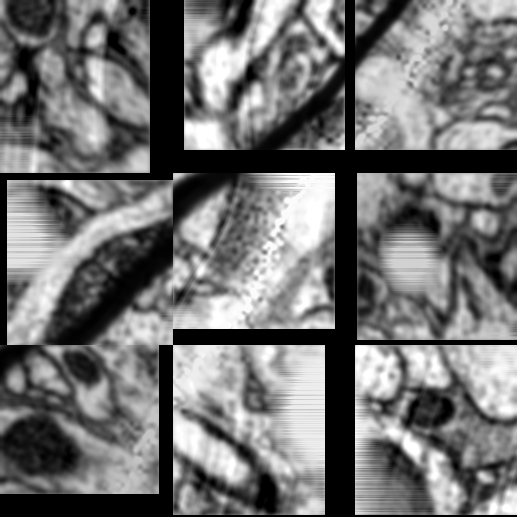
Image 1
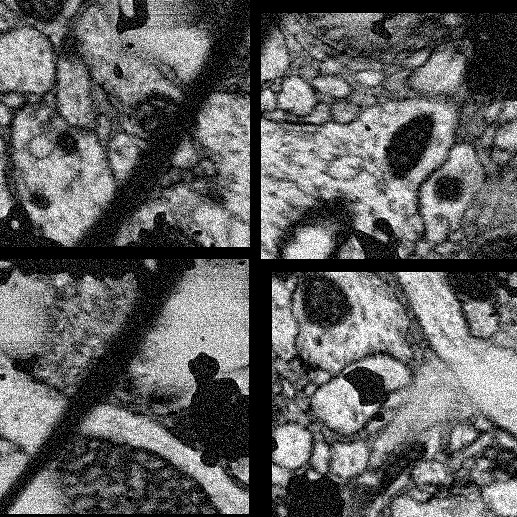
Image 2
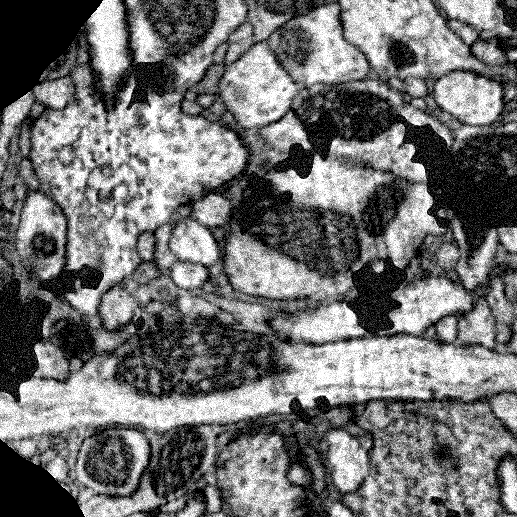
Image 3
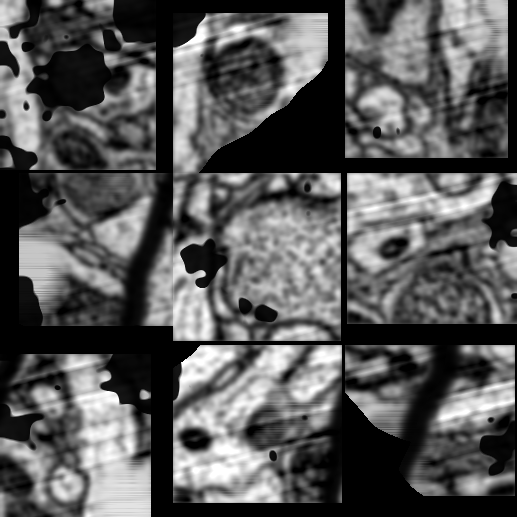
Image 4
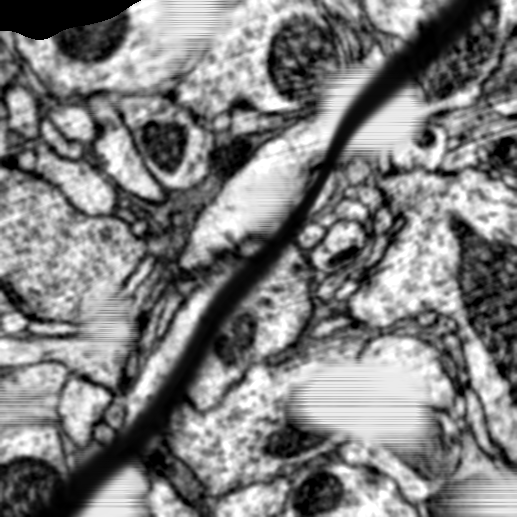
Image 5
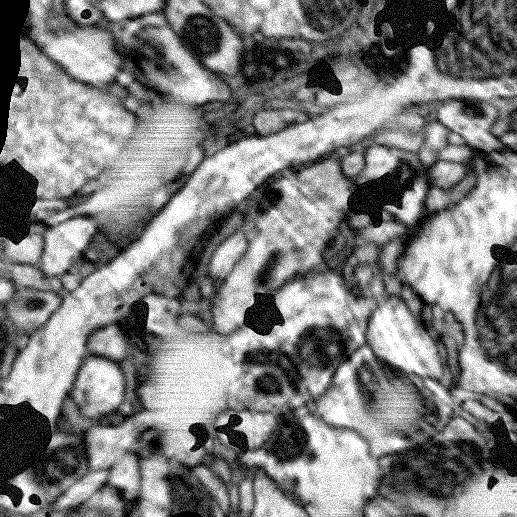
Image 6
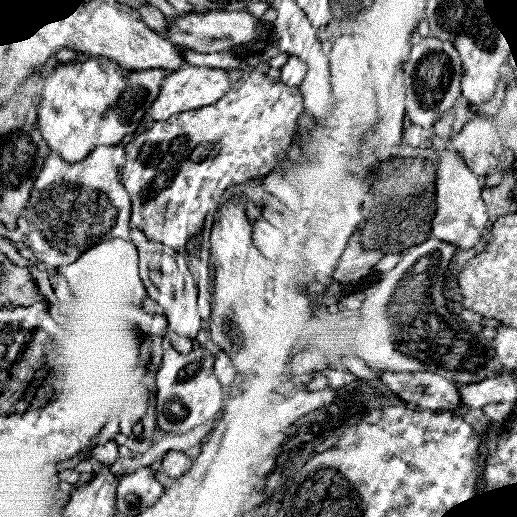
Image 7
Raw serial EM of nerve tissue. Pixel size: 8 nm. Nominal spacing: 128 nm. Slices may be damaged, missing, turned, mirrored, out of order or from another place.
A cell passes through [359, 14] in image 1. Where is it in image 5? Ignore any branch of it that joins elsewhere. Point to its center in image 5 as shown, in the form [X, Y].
[102, 361]

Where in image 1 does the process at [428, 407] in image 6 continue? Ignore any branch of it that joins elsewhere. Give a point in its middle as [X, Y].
[410, 329]

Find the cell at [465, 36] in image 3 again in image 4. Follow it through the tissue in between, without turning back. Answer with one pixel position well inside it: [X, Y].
[234, 369]

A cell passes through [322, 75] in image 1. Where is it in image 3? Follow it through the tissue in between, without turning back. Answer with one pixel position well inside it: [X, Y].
[445, 330]

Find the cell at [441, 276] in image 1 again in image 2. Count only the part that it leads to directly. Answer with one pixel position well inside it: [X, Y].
[74, 106]

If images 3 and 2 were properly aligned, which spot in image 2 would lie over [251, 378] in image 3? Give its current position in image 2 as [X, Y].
[79, 446]

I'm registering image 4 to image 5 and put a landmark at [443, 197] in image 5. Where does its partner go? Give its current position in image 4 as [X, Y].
[489, 379]

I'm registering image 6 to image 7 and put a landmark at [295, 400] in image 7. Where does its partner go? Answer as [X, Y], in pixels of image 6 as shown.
[301, 98]

